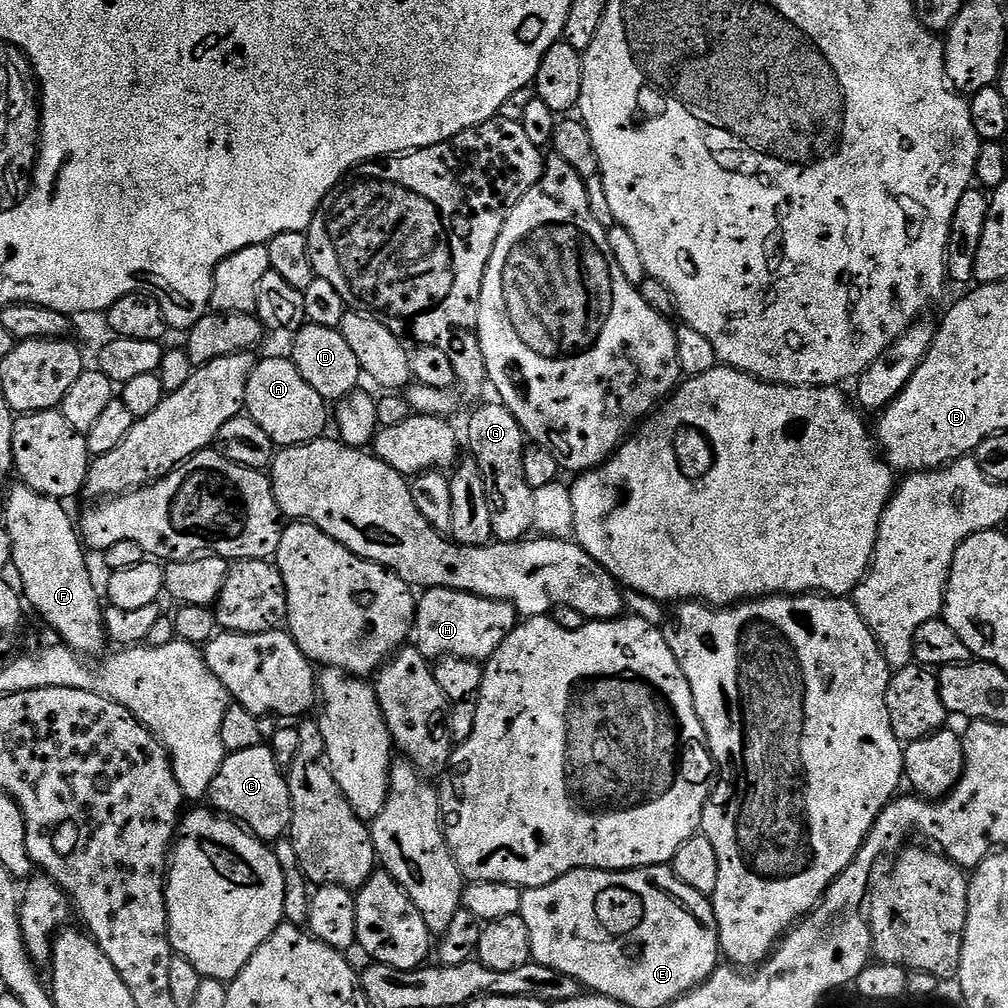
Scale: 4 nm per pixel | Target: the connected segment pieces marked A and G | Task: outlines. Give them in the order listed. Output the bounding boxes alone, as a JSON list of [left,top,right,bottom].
[[244,356,330,448],[468,404,534,544]]

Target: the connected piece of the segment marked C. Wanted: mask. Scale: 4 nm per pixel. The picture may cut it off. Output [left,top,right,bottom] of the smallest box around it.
[206,746,292,842]

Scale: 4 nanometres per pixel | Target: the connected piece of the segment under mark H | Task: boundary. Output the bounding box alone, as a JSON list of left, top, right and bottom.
[410,588,518,662]

